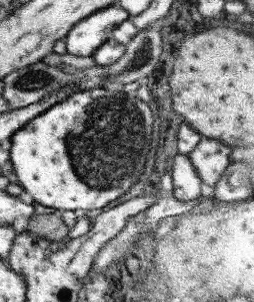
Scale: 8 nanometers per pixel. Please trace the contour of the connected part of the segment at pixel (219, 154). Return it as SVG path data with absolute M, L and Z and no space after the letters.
M201 139L187 154L201 183L214 186L228 166L231 148L215 139Z

